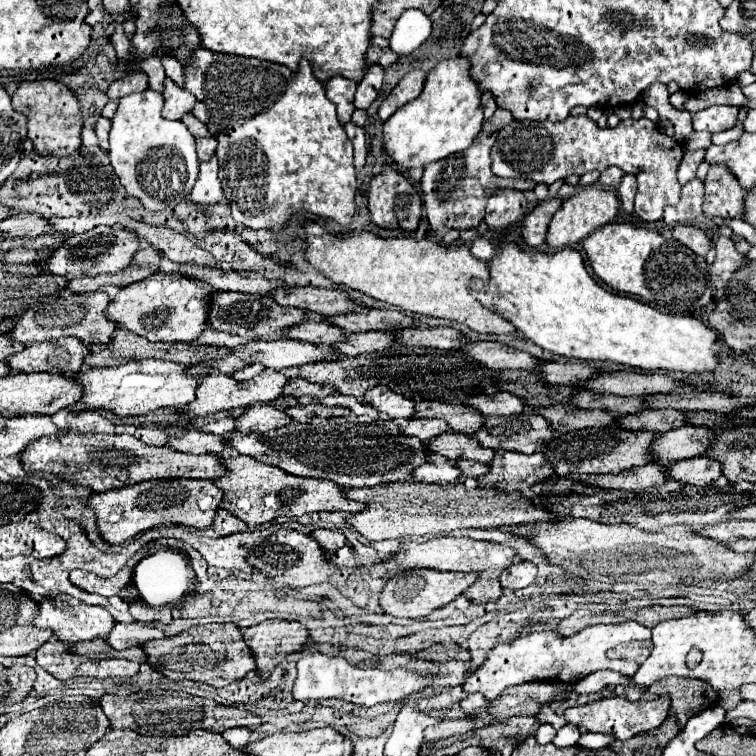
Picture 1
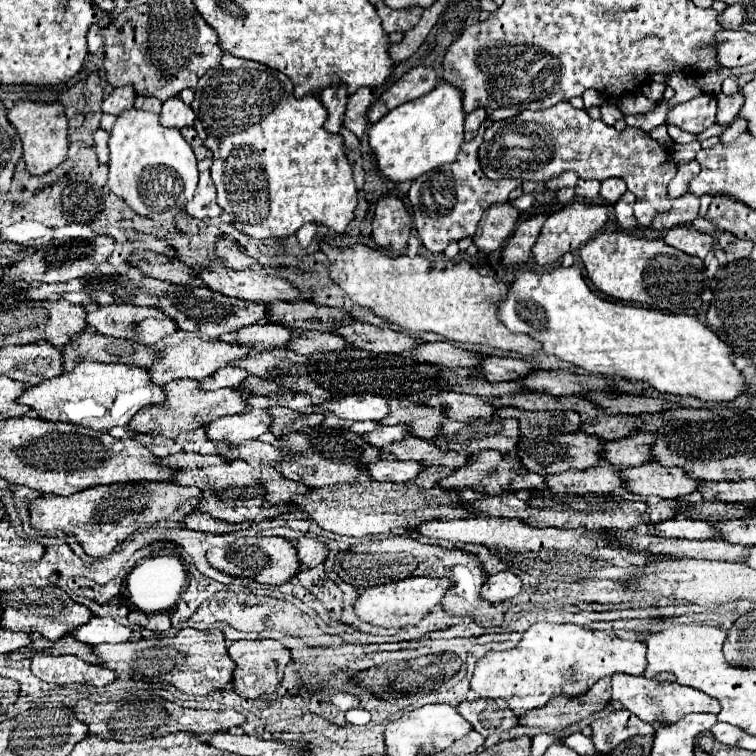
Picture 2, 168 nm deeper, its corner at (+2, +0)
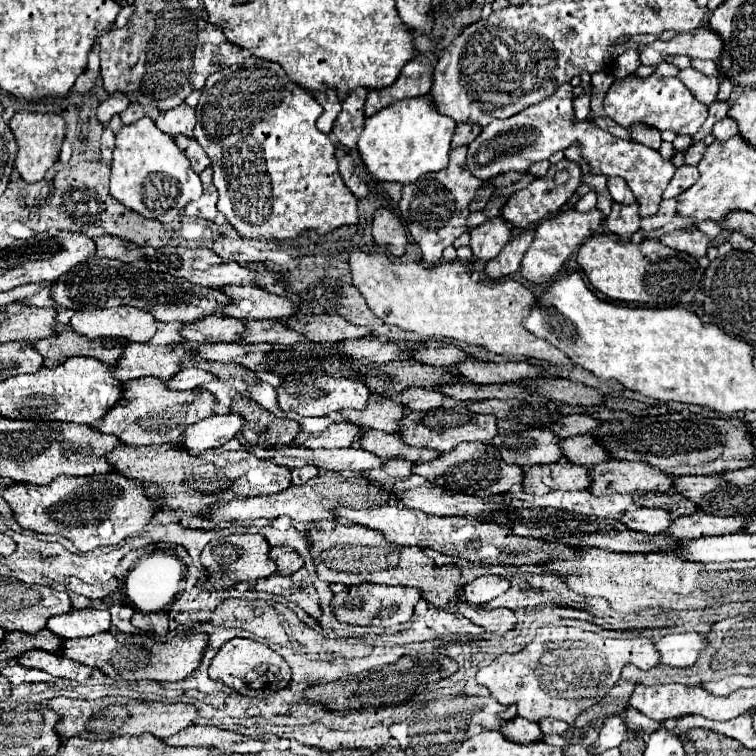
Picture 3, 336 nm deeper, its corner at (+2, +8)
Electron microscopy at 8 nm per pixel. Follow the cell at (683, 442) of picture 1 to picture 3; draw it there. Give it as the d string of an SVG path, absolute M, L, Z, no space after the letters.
M590 434L562 440L562 450L566 458L574 464L586 464L586 466L594 466L610 460L610 456L606 456L606 452L602 452L600 446L602 444L598 444L598 440L594 440L594 436Z

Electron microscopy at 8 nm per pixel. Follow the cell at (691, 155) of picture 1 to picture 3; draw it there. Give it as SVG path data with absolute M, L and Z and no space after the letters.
M682 166L676 168L676 174L672 176L668 188L664 190L664 198L678 198L686 188L690 188L698 180L698 168L696 166Z

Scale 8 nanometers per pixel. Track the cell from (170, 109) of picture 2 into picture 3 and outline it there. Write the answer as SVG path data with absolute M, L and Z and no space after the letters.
M182 104L178 108L172 108L170 112L160 112L160 116L156 120L156 126L162 132L170 134L170 136L178 136L178 134L192 136L194 124L196 124L194 108L190 108L188 104Z

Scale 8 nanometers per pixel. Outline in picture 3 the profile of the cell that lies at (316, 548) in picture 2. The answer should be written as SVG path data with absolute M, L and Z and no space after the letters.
M280 546L280 548L272 548L270 556L276 560L278 564L278 572L280 574L292 574L298 568L304 566L304 558L300 556L300 552L296 552L290 546Z

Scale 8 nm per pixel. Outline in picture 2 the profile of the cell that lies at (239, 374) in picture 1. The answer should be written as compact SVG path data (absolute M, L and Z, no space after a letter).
M226 366L216 370L212 376L208 376L206 380L200 382L202 390L218 390L218 388L236 388L244 382L244 378L248 376L248 372L242 372L242 368L234 368L234 366Z

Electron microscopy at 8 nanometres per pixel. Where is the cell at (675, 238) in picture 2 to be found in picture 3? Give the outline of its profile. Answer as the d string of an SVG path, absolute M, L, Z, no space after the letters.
M692 228L692 230L674 230L674 232L668 232L660 238L662 244L674 248L674 250L680 250L680 252L686 252L686 254L692 254L696 258L704 256L706 250L708 250L708 244L710 244L710 238L700 232L698 228Z

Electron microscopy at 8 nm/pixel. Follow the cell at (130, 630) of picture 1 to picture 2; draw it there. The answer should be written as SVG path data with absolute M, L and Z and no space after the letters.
M92 616L90 622L74 628L70 634L84 644L98 646L98 644L106 644L106 642L126 642L126 640L130 640L132 630L118 624L110 616L102 616L102 618Z

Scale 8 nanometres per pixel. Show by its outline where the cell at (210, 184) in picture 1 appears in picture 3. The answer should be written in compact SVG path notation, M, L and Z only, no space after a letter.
M204 168L200 172L200 180L204 184L204 194L198 200L192 200L190 204L186 204L184 214L186 216L198 216L198 218L206 218L206 220L216 220L218 210L216 210L216 188L212 184L212 168Z

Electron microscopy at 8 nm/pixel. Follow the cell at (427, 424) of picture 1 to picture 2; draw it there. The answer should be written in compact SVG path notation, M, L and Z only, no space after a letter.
M380 426L378 430L364 434L362 440L370 446L384 448L384 446L390 446L394 440L402 440L402 436L406 436L406 434L410 434L410 432L406 432L406 428L402 428L402 426Z

